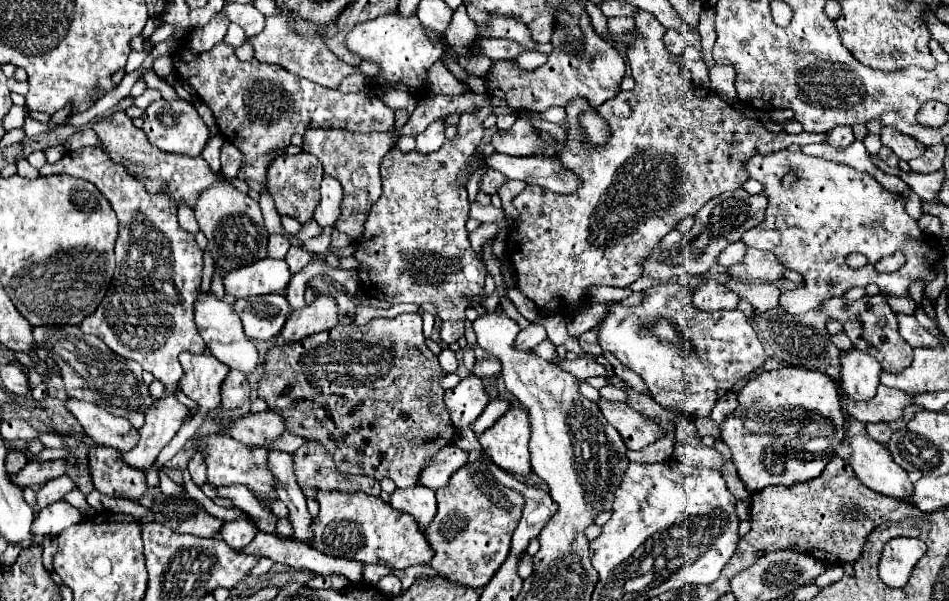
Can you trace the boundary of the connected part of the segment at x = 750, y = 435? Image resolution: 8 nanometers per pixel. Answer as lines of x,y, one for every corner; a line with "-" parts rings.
779,367
747,381
739,391
739,407
721,425
719,439
731,449
749,493
769,485
791,487
821,475
847,433
839,389
841,379
803,367

